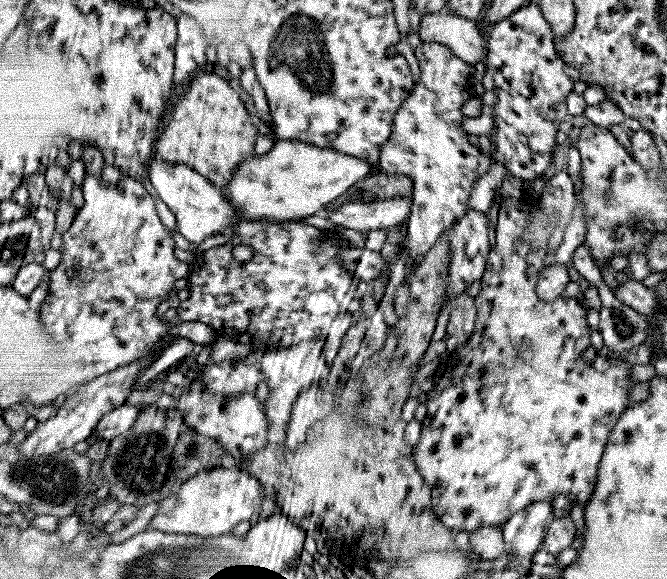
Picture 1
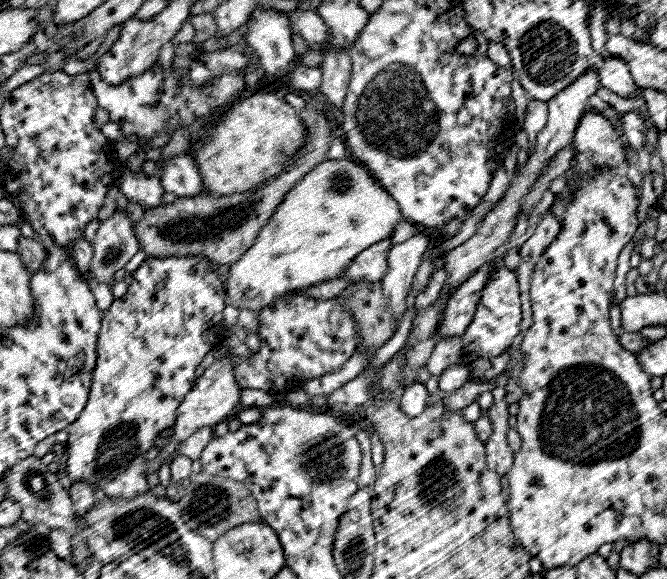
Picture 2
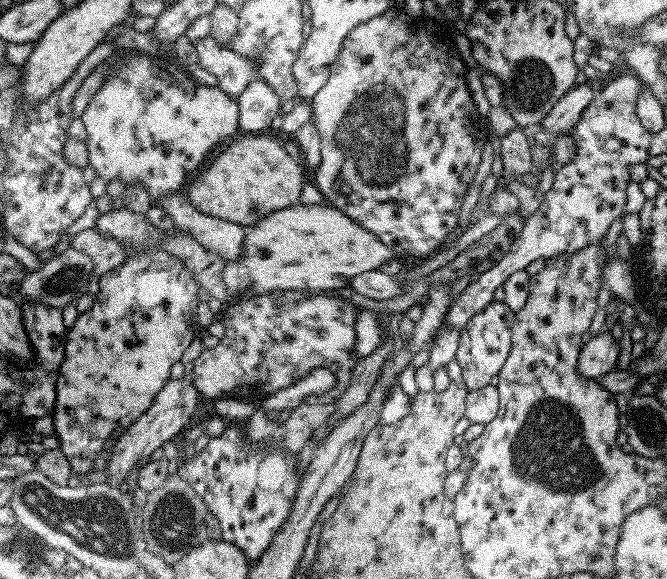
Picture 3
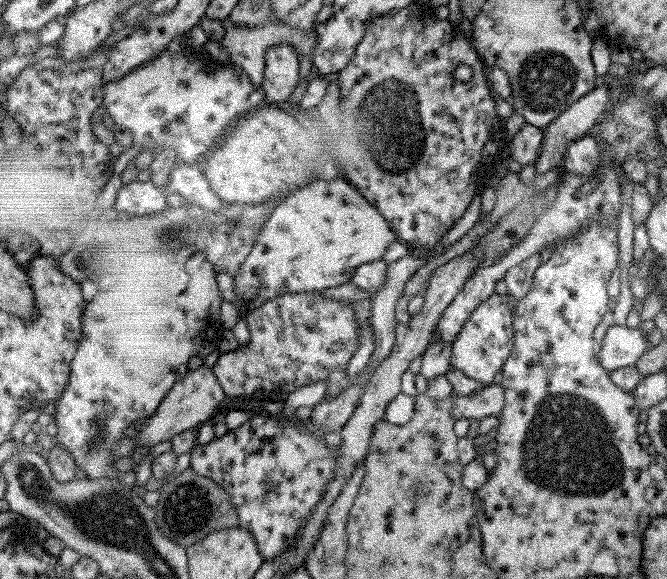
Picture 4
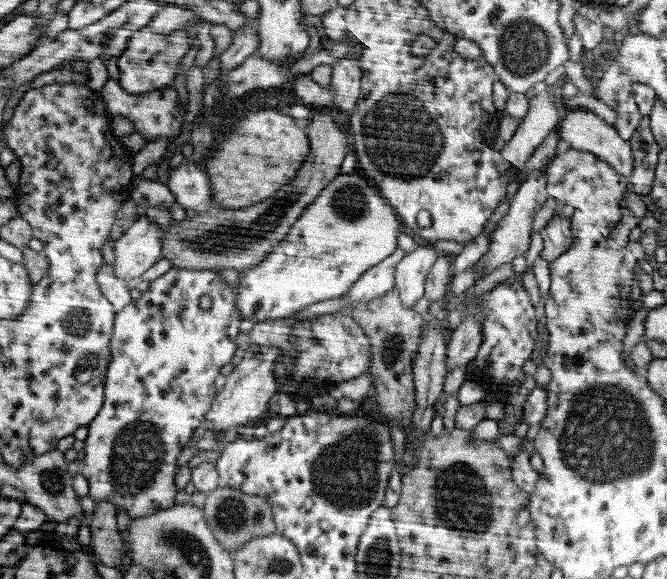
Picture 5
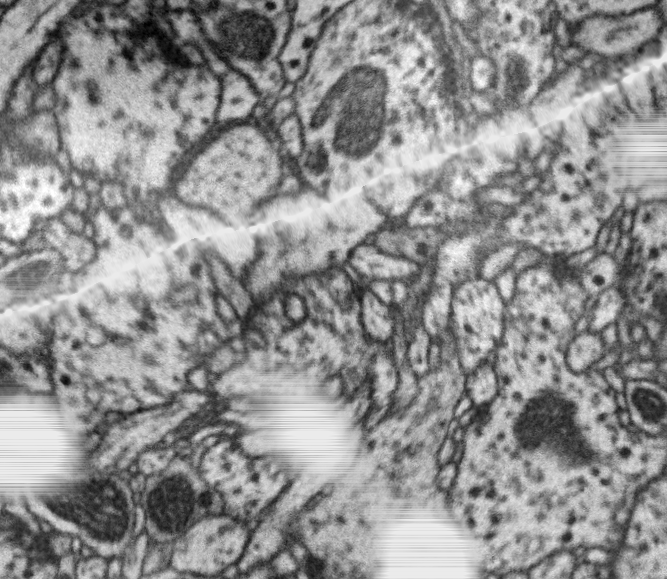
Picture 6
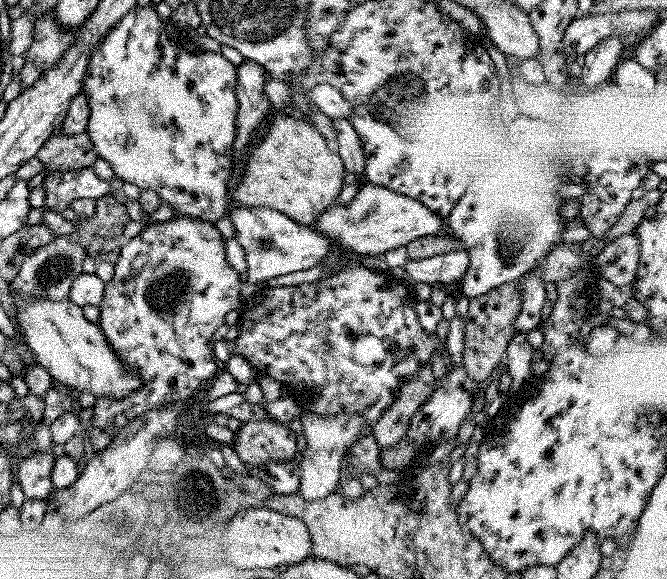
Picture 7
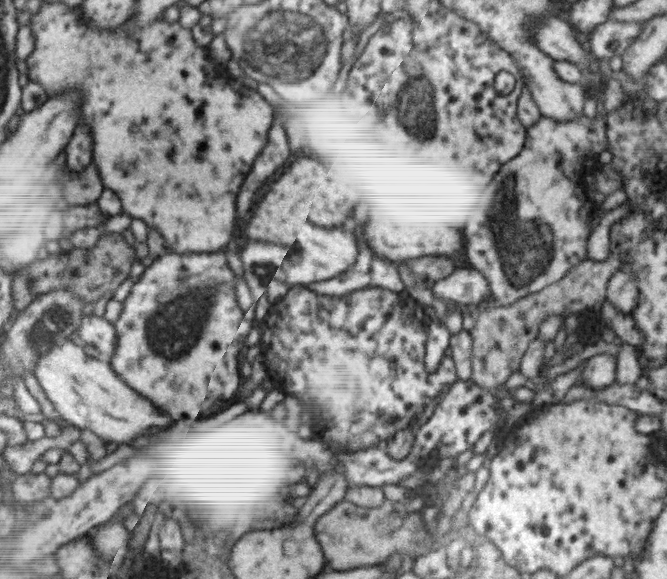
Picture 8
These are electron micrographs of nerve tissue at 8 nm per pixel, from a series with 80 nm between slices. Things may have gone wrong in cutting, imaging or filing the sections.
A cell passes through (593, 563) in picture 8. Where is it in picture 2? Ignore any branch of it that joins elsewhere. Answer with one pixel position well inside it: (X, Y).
(595, 578)

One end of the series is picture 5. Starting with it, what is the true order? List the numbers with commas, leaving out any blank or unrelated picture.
5, 2, 4, 3, 6, 1, 7, 8

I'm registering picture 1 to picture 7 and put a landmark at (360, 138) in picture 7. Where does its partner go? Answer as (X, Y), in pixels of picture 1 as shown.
(267, 92)

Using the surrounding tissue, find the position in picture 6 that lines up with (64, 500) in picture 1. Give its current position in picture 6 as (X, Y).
(110, 530)

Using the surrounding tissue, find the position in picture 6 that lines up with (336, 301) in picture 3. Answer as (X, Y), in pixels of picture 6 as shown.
(337, 289)

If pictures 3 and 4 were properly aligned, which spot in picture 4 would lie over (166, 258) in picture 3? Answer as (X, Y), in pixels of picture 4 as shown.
(188, 245)

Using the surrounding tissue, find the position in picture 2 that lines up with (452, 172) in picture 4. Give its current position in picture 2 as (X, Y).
(465, 148)

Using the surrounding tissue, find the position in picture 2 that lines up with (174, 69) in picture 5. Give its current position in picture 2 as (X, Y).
(156, 59)

